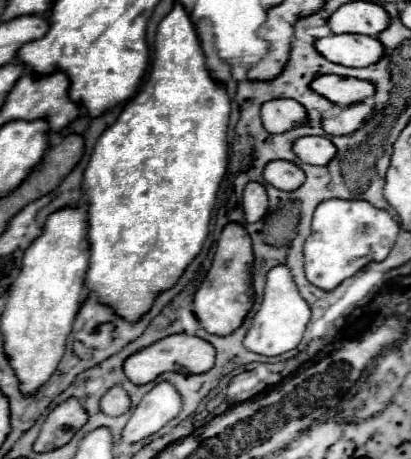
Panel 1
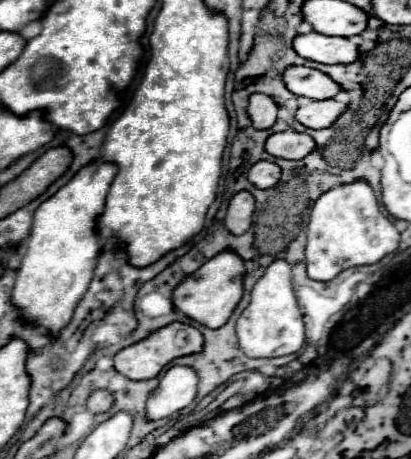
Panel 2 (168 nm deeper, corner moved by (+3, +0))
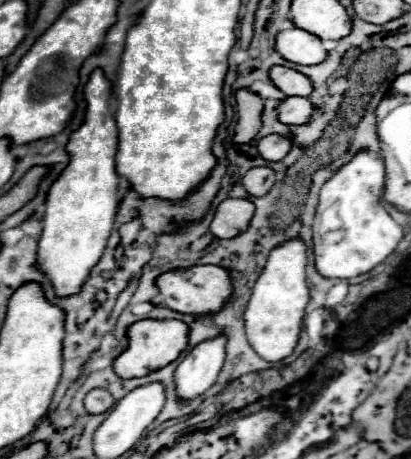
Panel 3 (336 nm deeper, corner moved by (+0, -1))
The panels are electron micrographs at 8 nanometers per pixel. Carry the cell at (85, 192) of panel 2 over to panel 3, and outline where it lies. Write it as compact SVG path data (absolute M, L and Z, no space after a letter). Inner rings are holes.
M95 70L83 90L87 100L85 124L73 132L67 144L71 162L53 182L45 202L37 270L49 278L57 298L67 298L81 292L91 270L103 256L117 208L123 198L121 178L115 174L117 126L109 114L109 88L111 84L105 80L103 72Z

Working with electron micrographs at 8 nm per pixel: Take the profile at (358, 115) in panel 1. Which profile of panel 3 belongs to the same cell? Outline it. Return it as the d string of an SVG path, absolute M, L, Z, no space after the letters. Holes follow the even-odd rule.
M285 98L279 104L279 120L289 126L303 126L309 124L317 106L309 98Z

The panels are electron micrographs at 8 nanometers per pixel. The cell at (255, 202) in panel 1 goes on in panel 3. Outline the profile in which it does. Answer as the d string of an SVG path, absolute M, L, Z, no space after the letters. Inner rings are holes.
M227 198L219 204L215 212L211 232L217 238L235 238L247 230L253 214L255 214L255 204L251 200Z

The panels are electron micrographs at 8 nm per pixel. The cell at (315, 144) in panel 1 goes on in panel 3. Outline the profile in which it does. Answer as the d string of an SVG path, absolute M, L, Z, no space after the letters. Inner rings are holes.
M269 134L265 138L259 140L257 150L265 160L283 160L293 148L293 140L289 136L281 136L281 134Z

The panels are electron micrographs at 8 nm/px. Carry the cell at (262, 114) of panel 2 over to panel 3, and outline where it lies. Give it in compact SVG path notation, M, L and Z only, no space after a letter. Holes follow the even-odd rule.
M247 88L237 90L237 112L239 112L239 124L235 128L233 140L239 144L251 142L257 132L261 130L261 116L263 116L263 98Z

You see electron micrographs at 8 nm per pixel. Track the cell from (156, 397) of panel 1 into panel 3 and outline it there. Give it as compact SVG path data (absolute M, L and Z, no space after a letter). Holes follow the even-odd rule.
M213 338L195 346L175 370L175 394L181 402L205 394L225 360L225 338Z

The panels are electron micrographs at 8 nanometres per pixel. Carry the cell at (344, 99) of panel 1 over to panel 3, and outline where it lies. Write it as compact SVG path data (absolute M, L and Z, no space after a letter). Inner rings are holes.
M273 66L271 68L273 84L283 90L287 96L309 96L313 92L313 82L309 76L287 68L287 66Z

